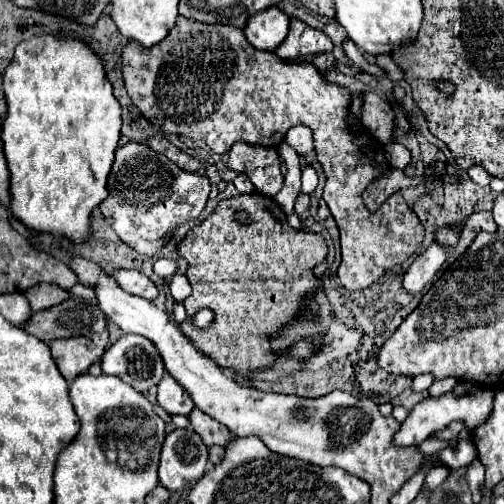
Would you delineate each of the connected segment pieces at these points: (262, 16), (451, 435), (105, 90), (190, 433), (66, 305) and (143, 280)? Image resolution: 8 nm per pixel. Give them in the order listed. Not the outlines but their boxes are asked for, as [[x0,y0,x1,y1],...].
[[244,6,290,52],[432,422,464,442],[2,36,122,244],[160,428,208,492],[24,298,106,342],[110,268,158,300]]

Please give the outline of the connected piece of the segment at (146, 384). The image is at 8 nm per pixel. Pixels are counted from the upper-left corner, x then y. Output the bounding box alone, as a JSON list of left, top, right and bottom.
[100,334,166,394]

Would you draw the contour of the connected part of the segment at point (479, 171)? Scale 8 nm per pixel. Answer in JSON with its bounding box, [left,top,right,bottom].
[468,164,492,186]

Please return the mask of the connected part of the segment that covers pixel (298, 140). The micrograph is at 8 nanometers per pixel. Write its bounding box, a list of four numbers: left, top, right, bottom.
[286,126,314,154]

